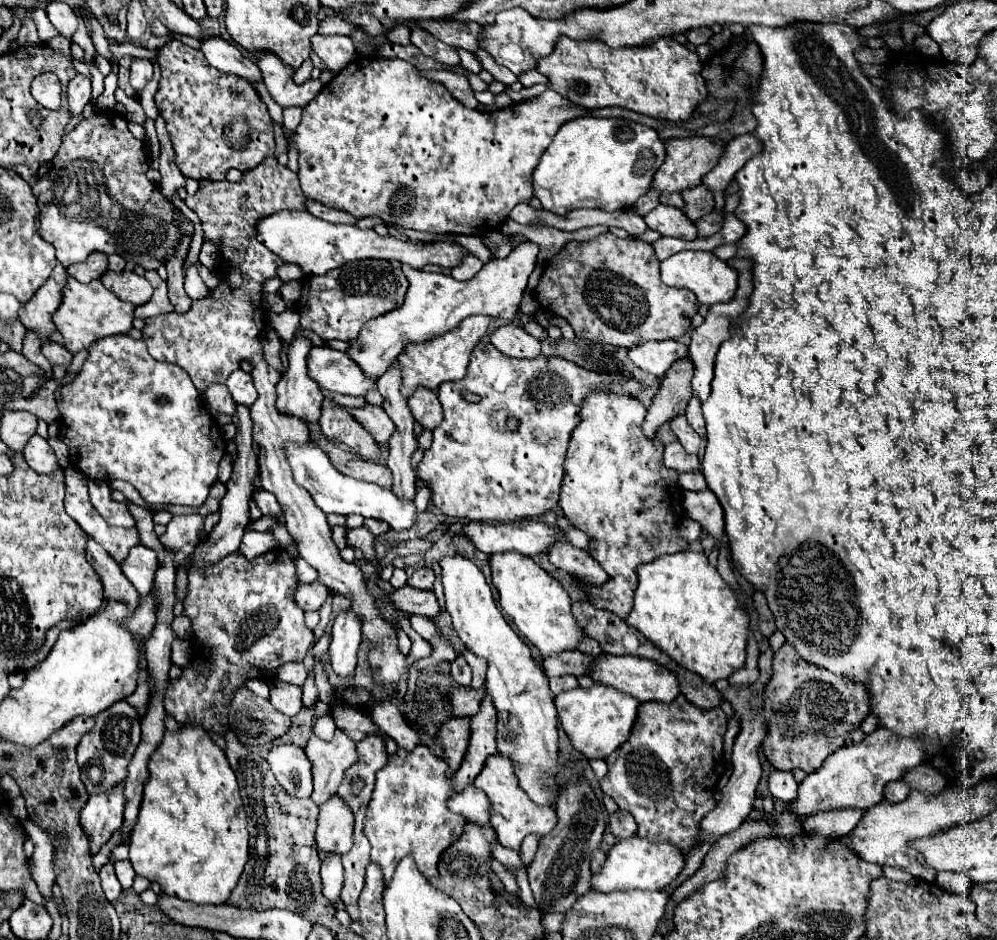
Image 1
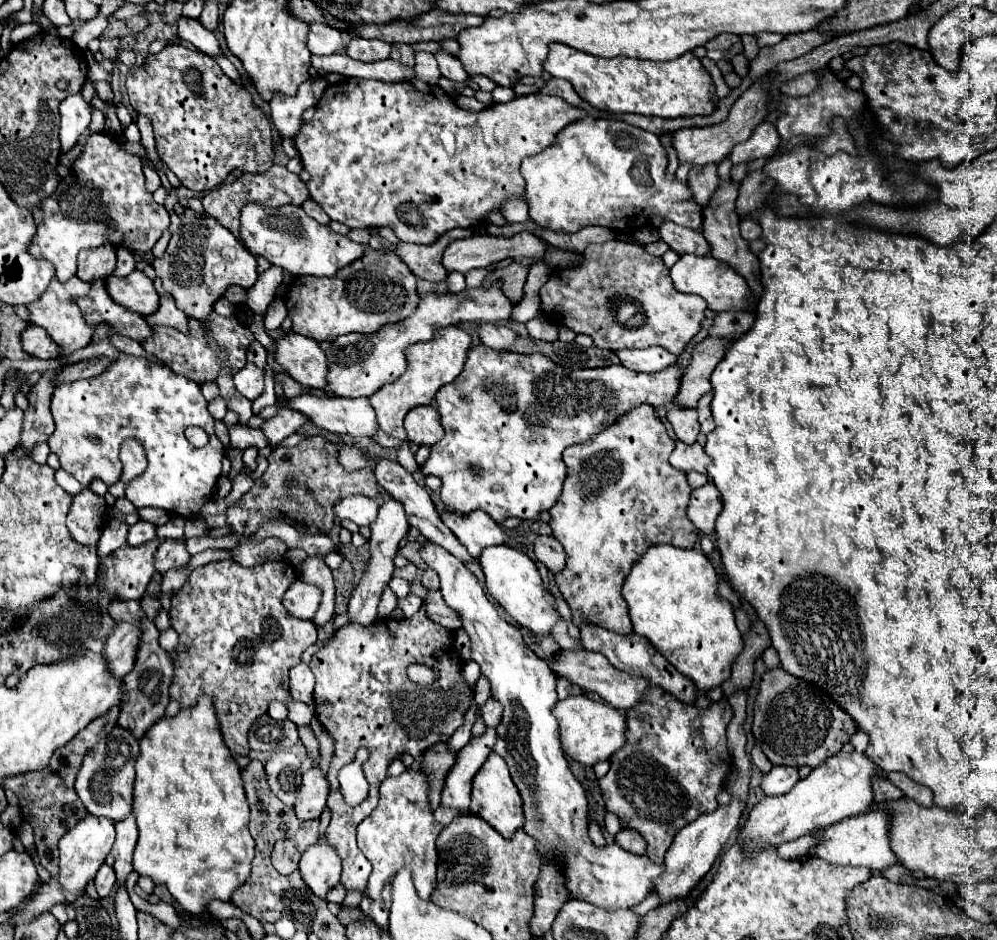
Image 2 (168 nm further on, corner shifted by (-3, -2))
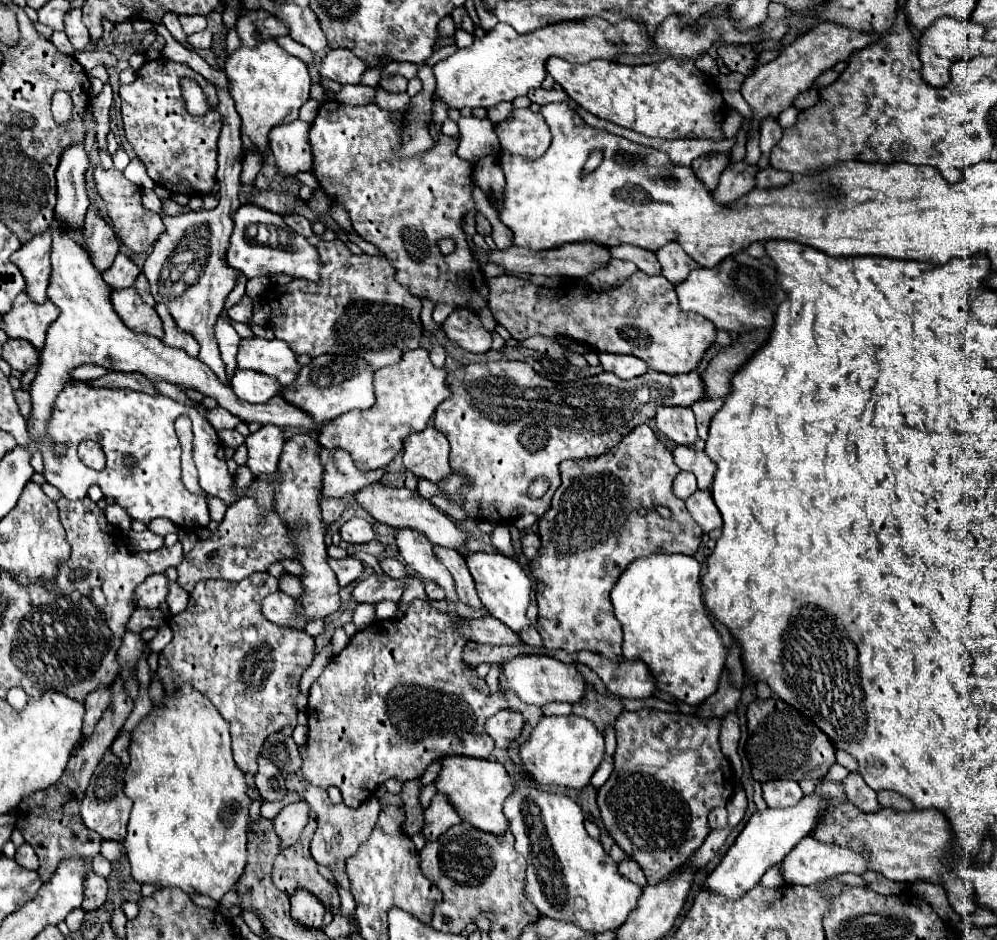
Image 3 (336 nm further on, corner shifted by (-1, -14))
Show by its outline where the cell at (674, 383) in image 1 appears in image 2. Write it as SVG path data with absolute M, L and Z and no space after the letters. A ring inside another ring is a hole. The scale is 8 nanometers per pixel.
M707 337L701 341L693 353L691 353L691 363L683 371L681 377L681 387L673 399L673 405L685 409L695 409L697 401L711 391L711 373L717 367L717 363L723 359L725 349L729 347L727 341L723 339L711 339Z

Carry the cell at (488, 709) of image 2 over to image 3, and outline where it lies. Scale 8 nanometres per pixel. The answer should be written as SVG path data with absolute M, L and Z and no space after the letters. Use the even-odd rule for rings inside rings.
M499 711L487 721L487 733L495 739L497 747L507 749L523 731L525 719L517 711Z

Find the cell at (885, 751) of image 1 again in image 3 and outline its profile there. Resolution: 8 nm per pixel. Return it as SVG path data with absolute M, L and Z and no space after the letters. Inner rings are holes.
M821 781L817 785L817 791L813 795L805 795L795 807L765 809L765 811L753 813L751 819L747 821L747 825L743 827L743 831L739 833L739 837L735 839L735 843L731 845L731 849L725 853L725 857L721 859L721 863L713 869L713 873L703 883L703 889L721 895L727 901L735 901L741 895L745 895L749 889L753 889L769 867L779 865L783 861L783 857L803 837L811 835L811 831L817 825L817 817L829 807L825 797L831 797L835 803L841 803L841 801L847 799L841 783Z

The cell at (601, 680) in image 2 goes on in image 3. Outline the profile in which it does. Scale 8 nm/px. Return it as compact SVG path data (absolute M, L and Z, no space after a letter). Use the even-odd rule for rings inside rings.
M519 655L507 663L503 663L503 671L499 675L499 687L503 691L513 691L523 699L523 703L543 707L545 703L565 701L575 703L585 693L585 679L575 669L575 665L561 663L549 655Z

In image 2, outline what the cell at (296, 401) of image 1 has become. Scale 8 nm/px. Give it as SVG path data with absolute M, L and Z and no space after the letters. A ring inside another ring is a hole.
M281 407L279 413L263 423L263 433L267 435L271 445L279 445L285 437L289 437L291 433L295 433L307 419L307 415L301 415L299 411L293 411L291 407Z

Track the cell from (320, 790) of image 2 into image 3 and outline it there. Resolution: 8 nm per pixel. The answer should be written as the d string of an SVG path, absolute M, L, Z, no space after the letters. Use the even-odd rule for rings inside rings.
M299 801L283 807L277 813L277 817L273 819L273 831L281 839L281 849L293 845L299 839L299 833L307 825L307 811L309 805L305 801Z

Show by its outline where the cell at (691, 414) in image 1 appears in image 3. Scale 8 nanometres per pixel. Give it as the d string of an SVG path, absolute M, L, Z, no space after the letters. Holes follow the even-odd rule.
M701 399L697 403L691 405L695 417L697 417L697 433L701 439L707 439L707 431L709 431L709 421L713 419L713 415L723 407L723 399Z

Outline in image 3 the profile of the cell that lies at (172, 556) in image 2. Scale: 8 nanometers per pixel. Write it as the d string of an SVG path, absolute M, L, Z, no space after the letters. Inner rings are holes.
M163 573L147 577L135 589L135 607L137 609L157 609L167 597L167 577Z

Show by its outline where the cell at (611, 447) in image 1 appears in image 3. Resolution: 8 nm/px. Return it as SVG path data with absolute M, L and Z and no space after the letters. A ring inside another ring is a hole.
M649 425L635 427L613 451L597 457L597 459L577 459L563 461L559 465L563 483L553 495L551 509L539 517L539 555L529 563L531 577L535 579L535 597L539 607L537 627L543 639L545 649L563 649L569 655L579 651L593 651L607 659L621 661L621 645L623 633L621 625L613 615L613 605L609 601L609 593L617 583L619 575L631 565L635 559L649 557L653 553L683 553L695 555L699 549L703 531L691 519L685 501L673 495L673 479L679 473L679 467L673 461L671 451L655 437ZM645 507L647 515L641 517L637 509ZM655 507L667 507L671 511L669 519L663 519Z

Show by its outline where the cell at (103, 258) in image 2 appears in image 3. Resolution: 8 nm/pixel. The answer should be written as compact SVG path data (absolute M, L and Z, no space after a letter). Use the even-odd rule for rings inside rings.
M91 203L89 209L87 209L85 243L87 243L87 249L89 249L91 257L93 257L95 269L97 271L109 269L115 255L117 255L117 251L119 251L119 243L115 239L113 229L109 227L109 223L101 217L95 203Z

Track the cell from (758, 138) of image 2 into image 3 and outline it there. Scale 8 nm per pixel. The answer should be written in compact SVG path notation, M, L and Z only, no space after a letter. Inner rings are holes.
M767 117L767 119L763 119L761 121L761 151L763 153L771 153L771 149L773 149L773 145L781 139L781 127L779 127L779 123L777 123L777 119L771 119L771 117Z

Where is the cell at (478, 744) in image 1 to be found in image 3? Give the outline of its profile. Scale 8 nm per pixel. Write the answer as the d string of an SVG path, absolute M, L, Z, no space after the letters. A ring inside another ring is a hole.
M435 795L429 809L423 813L423 835L425 841L435 841L439 835L443 835L449 827L457 825L461 819L443 795Z

